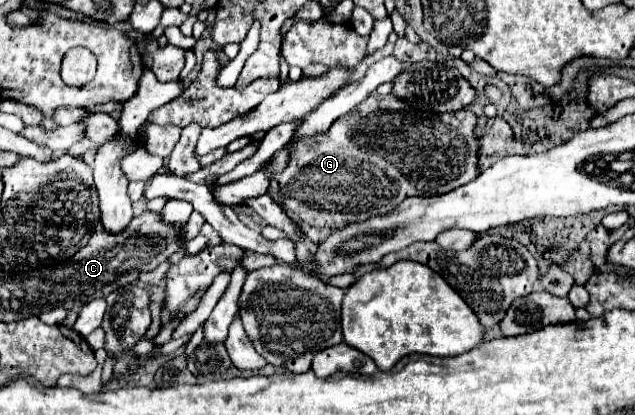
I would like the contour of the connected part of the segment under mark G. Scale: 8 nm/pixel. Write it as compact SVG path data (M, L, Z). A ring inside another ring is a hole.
M371 95L357 109L337 119L329 131L305 139L295 139L285 171L269 179L267 193L275 201L281 201L285 195L285 213L297 225L311 225L319 229L329 227L331 231L337 231L341 227L347 227L351 223L351 217L369 219L373 215L385 215L407 197L447 193L457 185L473 181L481 173L481 145L475 135L477 121L479 117L469 109L441 115L421 115L421 111L395 95Z

